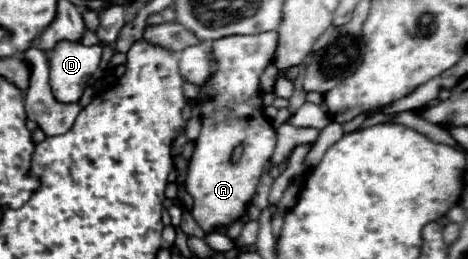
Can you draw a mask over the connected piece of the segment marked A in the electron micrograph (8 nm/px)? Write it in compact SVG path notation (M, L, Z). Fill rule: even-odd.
M277 32L253 36L225 36L213 42L217 72L201 86L201 134L195 140L195 152L189 162L185 190L193 196L193 218L203 232L229 226L243 216L245 206L255 194L263 166L275 150L275 128L263 114L259 78L273 62L277 50ZM235 146L243 146L237 162L231 162Z

